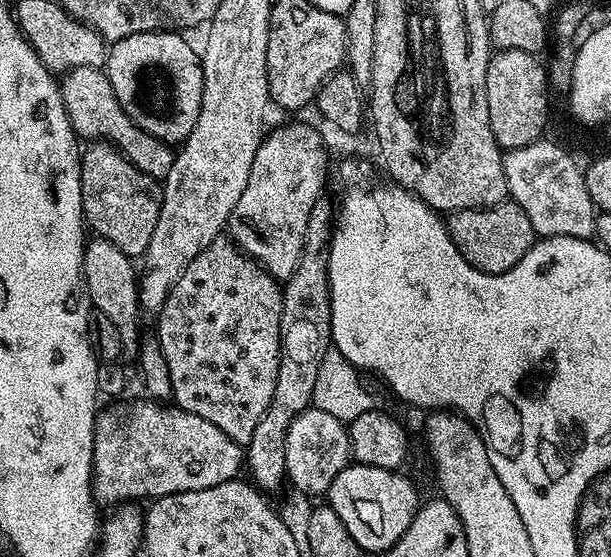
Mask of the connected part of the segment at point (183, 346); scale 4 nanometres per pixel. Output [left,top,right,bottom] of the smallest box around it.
[156,236,282,444]

